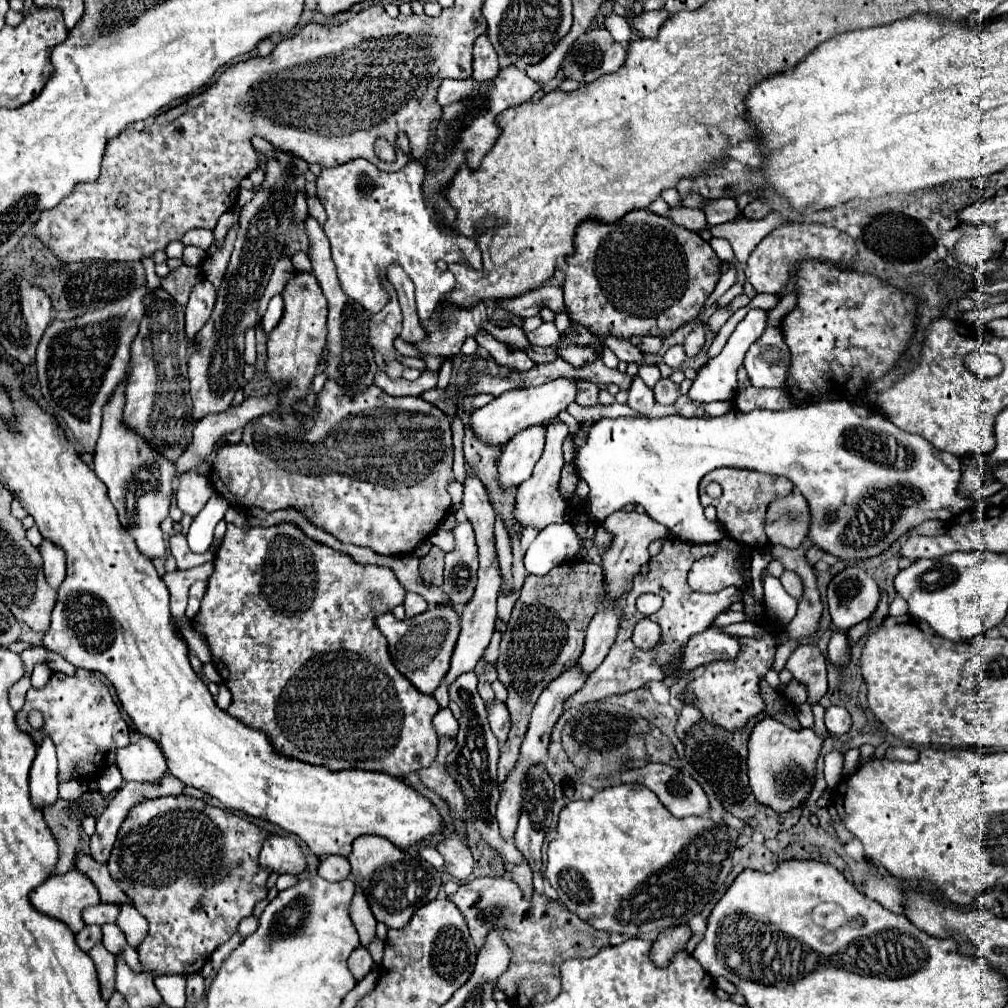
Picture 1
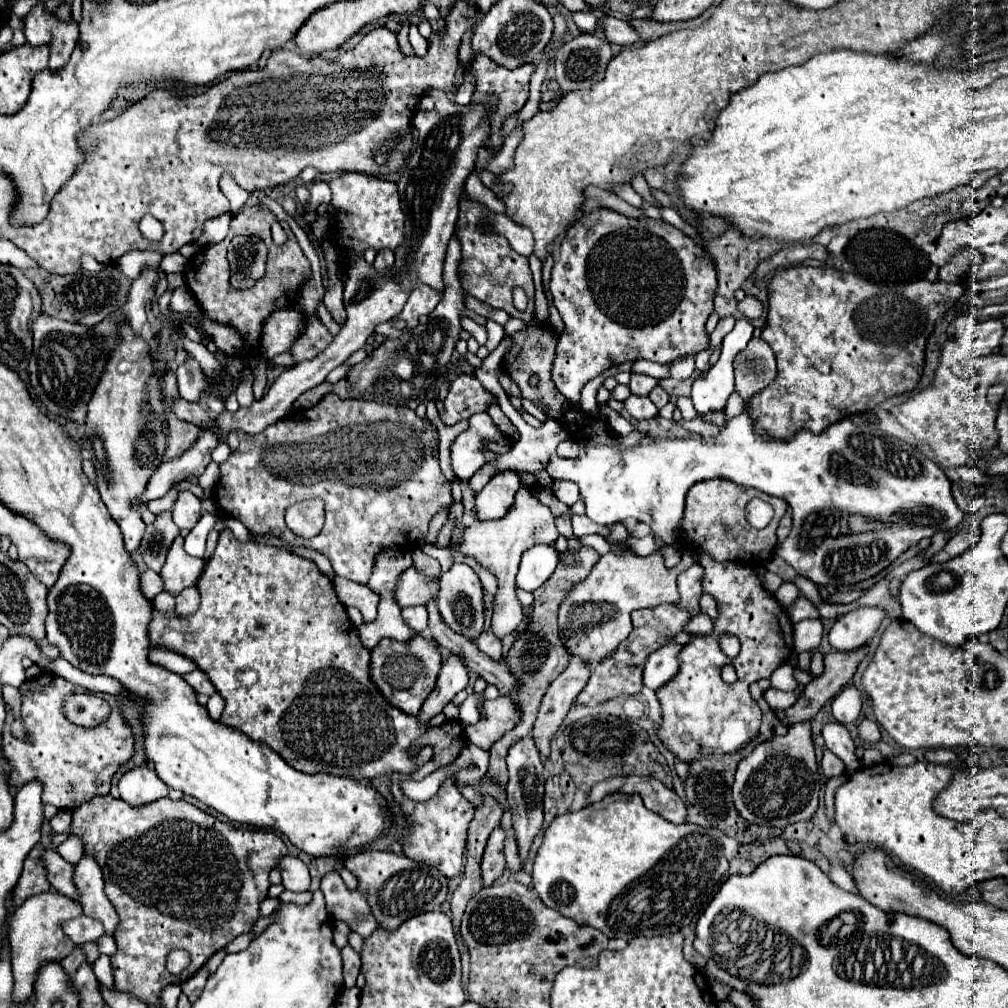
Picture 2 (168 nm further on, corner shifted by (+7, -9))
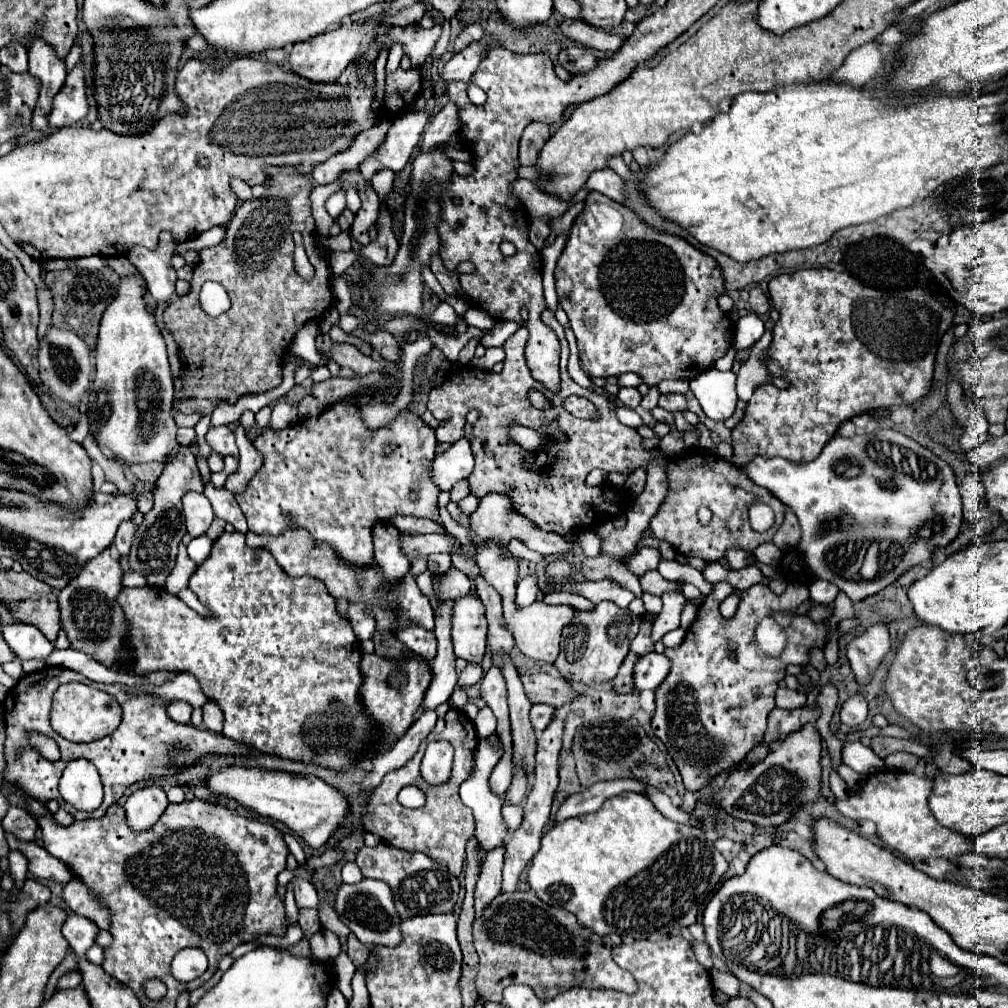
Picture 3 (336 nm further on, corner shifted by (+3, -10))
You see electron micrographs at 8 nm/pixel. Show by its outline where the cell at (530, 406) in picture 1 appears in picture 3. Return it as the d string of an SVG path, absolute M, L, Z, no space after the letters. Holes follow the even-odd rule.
M458 440L444 454L438 454L432 462L432 480L442 490L448 492L458 480L470 476L474 468L474 456L470 454L470 442Z

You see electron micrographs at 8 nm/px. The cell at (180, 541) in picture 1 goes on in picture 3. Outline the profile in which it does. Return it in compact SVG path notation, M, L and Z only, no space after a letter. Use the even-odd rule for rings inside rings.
M180 544L180 548L178 548L178 558L176 558L176 566L174 566L174 570L170 572L170 576L168 576L164 588L166 588L170 594L178 594L180 590L188 588L188 580L190 580L190 576L194 574L194 570L196 570L196 564L194 564L194 562L190 560L190 556L186 554L186 546Z

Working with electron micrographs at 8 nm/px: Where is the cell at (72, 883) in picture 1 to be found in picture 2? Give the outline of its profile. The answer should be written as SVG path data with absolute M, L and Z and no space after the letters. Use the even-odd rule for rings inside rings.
M58 891L40 893L34 897L28 897L10 917L10 955L12 955L12 973L14 973L14 1001L26 1001L32 995L32 985L36 981L36 971L48 963L48 961L62 961L76 945L64 935L62 923L68 919L74 919L82 915L80 903L74 899L60 895Z

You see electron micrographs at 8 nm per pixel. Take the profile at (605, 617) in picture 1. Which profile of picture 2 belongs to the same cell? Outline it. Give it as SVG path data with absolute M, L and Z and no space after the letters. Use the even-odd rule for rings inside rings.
M578 659L576 663L570 663L568 669L548 687L534 723L534 741L540 753L550 753L550 739L558 731L578 693L588 683L590 673L592 665Z

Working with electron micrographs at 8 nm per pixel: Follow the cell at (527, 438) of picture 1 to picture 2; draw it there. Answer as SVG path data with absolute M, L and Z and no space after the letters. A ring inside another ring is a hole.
M502 471L486 483L486 487L476 495L478 519L500 519L512 505L514 493L520 487L518 471Z

